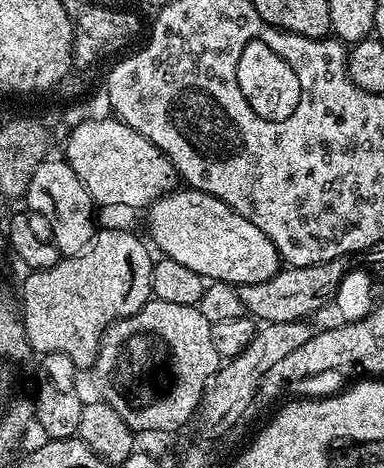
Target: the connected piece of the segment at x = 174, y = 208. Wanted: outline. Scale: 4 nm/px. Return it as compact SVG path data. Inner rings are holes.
M175 188L162 198L157 198L145 214L146 226L150 229L149 241L155 247L158 245L165 257L192 268L192 272L196 272L204 280L229 282L240 287L244 284L260 284L277 274L280 269L278 250L272 240L264 236L264 232L260 232L256 224L244 220L244 216L240 216L232 208L228 208L228 204L216 200L210 194L189 188Z

